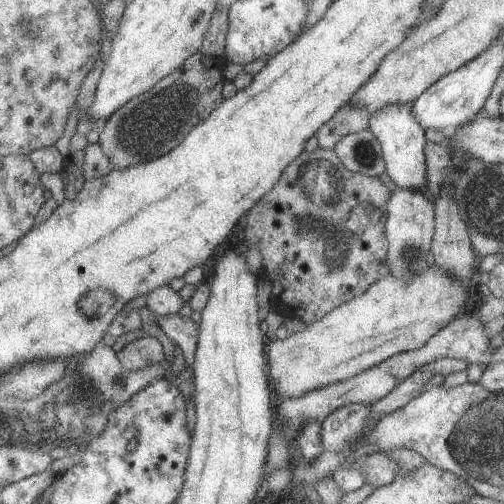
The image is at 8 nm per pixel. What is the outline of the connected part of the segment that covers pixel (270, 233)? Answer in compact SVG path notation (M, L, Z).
M317 147L312 152L301 152L296 156L281 173L277 182L265 193L253 206L246 211L244 220L246 228L244 230L244 240L246 240L247 247L257 244L261 254L261 267L257 270L257 275L261 278L267 279L272 286L272 300L271 307L281 313L284 317L295 316L299 318L305 325L318 321L319 318L325 316L330 310L336 306L363 294L369 286L379 278L389 274L390 270L386 265L386 254L388 251L388 242L385 238L384 224L386 219L386 202L389 198L390 192L387 187L381 183L379 177L368 177L364 174L352 173L347 170L341 161L337 158L333 149L324 149Z

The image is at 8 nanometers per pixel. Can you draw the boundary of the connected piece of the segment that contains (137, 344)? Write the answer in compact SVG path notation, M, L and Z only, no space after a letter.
M150 336L126 343L115 354L123 368L128 371L138 371L164 362L161 344L155 337Z

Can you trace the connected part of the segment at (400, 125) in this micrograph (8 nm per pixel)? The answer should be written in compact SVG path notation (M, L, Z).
M412 102L393 103L374 110L368 115L368 128L379 141L386 173L397 189L426 190L426 170L424 160L424 128L412 117Z

